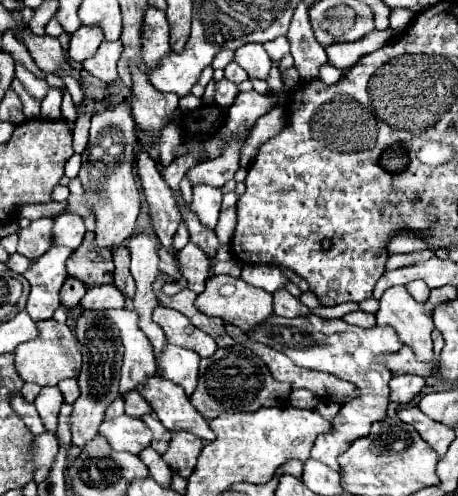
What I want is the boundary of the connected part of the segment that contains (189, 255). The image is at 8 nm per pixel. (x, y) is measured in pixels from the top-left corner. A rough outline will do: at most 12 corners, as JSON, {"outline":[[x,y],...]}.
{"outline":[[194,242],[178,252],[188,288],[204,292],[212,268],[208,254]]}

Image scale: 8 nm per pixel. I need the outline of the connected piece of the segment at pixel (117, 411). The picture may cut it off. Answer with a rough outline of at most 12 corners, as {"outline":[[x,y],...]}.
{"outline":[[119,396],[105,412],[105,420],[122,416],[125,403]]}

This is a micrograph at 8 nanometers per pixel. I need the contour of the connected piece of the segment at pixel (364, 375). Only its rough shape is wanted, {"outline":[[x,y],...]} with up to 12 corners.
{"outline":[[272,314],[246,334],[302,368],[332,372],[360,394],[342,404],[314,460],[338,456],[388,418],[404,346],[392,326]]}

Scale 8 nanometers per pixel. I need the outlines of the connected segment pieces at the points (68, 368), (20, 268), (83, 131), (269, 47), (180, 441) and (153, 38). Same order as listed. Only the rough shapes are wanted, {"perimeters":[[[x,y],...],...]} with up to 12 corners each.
{"perimeters":[[[38,322],[40,336],[20,344],[24,382],[56,386],[76,378],[82,354],[74,332]],[[16,252],[6,264],[16,274],[24,274],[32,260]],[[78,114],[74,122],[74,152],[88,144],[90,114]],[[286,36],[266,42],[264,48],[272,60],[290,54]],[[172,434],[162,458],[186,478],[194,470],[200,438]],[[150,6],[142,26],[142,58],[156,68],[170,52],[166,14]]]}

